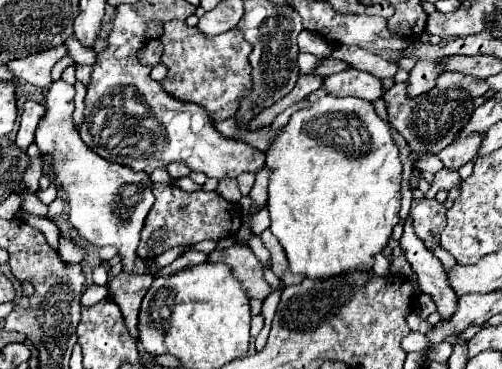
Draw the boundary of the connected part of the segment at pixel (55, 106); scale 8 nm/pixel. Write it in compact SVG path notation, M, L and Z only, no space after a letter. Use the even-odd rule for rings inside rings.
M63 80L51 84L45 96L45 114L35 132L35 144L41 156L49 160L55 184L65 192L69 204L69 222L79 236L93 246L115 246L121 256L123 274L133 274L137 262L137 244L143 220L151 210L155 196L151 192L151 178L147 172L135 172L129 166L107 162L95 154L77 134L73 124L73 96L75 88ZM131 186L131 194L125 188Z

